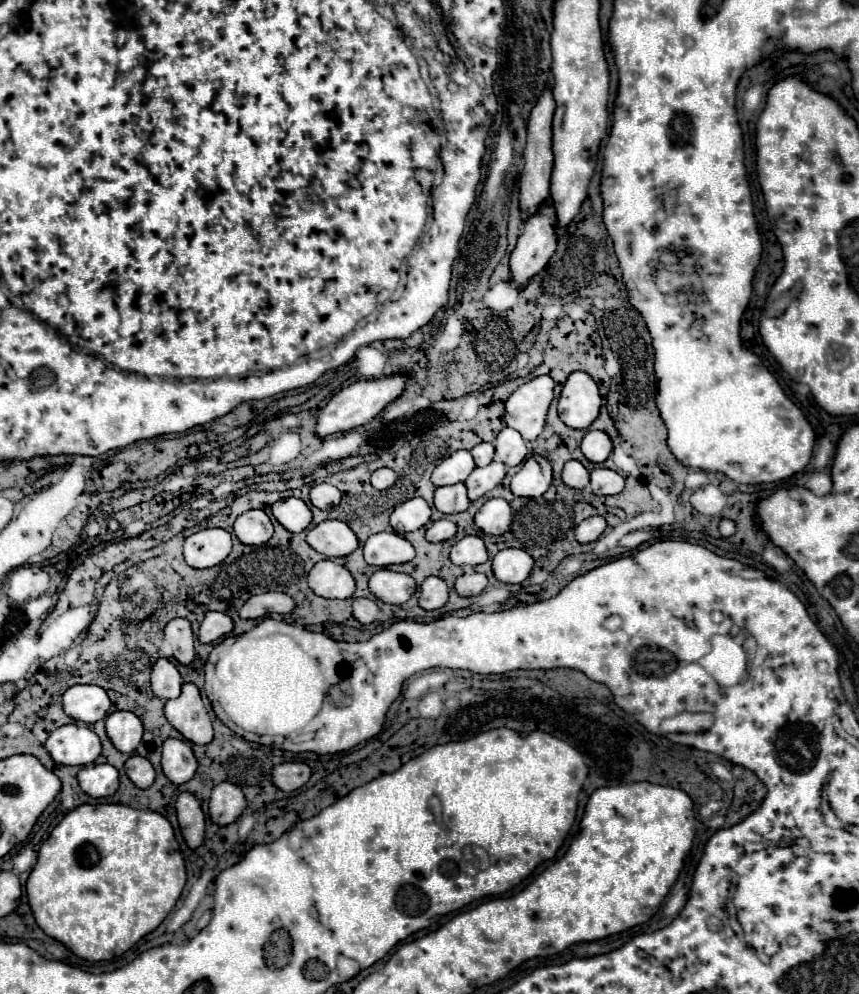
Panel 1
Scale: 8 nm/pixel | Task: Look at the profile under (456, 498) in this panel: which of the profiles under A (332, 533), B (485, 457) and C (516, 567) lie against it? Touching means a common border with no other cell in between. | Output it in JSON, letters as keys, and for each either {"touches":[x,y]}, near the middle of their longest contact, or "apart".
{"A":"apart","B":"apart","C":"apart"}

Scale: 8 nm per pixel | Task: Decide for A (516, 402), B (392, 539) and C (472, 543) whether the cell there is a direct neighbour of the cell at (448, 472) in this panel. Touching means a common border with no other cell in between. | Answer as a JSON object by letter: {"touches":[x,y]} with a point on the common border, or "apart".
{"A":"apart","B":"apart","C":"apart"}

